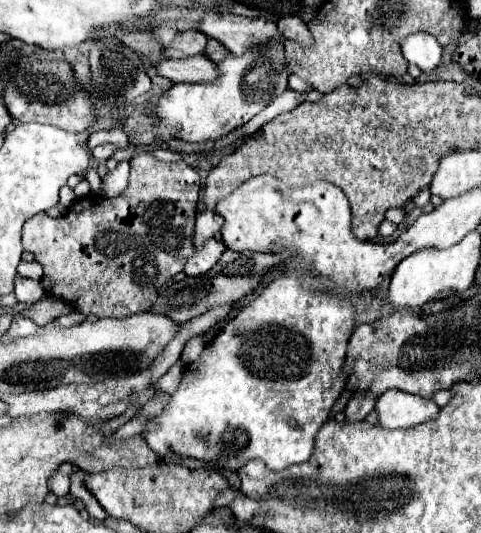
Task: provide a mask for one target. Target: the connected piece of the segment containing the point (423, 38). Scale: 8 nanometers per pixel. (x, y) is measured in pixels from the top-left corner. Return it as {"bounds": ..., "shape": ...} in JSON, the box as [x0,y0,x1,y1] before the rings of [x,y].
{"bounds":[401,33,443,75],"shape":[[[413,33],[403,41],[401,49],[403,49],[403,57],[409,63],[417,65],[423,73],[429,73],[429,75],[439,73],[443,49],[441,49],[441,45],[437,43],[437,39],[433,35]]]}

